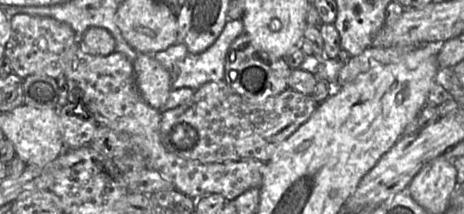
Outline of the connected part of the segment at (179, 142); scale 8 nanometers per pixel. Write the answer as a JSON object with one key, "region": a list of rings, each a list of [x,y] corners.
{"region":[[[224,80],[221,81],[210,81],[203,84],[200,88],[198,88],[194,94],[190,97],[188,101],[185,101],[183,104],[179,105],[176,108],[168,109],[168,110],[160,110],[161,118],[160,118],[160,136],[161,141],[164,147],[171,153],[174,153],[180,157],[199,161],[202,163],[218,163],[225,161],[238,161],[242,159],[254,158],[263,162],[267,162],[273,155],[277,146],[287,139],[293,132],[295,132],[304,122],[306,122],[316,108],[319,106],[319,103],[316,102],[311,95],[304,95],[299,93],[291,88],[285,89],[283,92],[269,97],[263,102],[253,103],[249,100],[243,98],[241,95],[233,91]]]}

